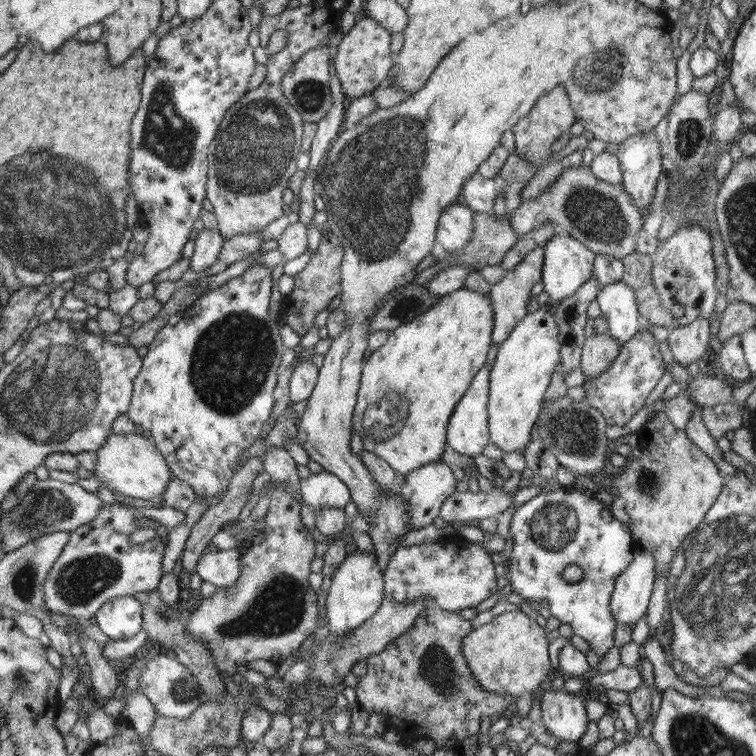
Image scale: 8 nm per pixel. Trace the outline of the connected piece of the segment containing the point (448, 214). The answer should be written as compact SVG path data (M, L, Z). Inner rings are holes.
M452 203L444 208L439 218L436 238L447 251L459 251L471 239L473 226L473 210Z

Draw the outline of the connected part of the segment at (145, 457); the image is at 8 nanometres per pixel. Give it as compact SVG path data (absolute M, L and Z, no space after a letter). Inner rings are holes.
M111 434L97 450L97 465L94 476L103 483L103 487L122 496L150 501L164 495L168 482L173 479L166 459L156 448L154 442L140 434Z

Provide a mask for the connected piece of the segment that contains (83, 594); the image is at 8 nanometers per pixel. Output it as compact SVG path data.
M120 502L103 504L94 520L71 531L69 541L62 549L60 556L54 561L43 584L44 602L51 612L72 616L75 619L89 619L98 612L98 609L107 600L131 598L136 593L148 593L157 588L160 579L164 575L162 559L165 544L159 536L138 545L130 544L128 541L129 536L138 528L140 518L142 518L143 522L151 519L142 515L134 507L128 507Z

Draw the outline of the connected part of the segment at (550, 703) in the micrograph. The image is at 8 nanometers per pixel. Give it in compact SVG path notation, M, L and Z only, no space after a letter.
M547 689L539 698L543 726L560 741L578 742L588 728L584 699L566 690Z

